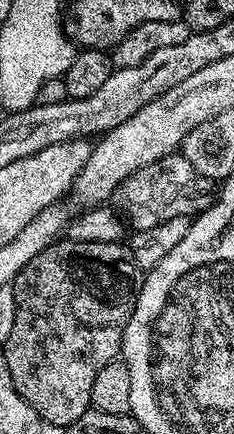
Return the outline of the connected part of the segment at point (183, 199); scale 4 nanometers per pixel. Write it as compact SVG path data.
M183 153L167 155L154 161L154 165L146 165L138 169L138 173L126 177L126 181L122 181L116 190L114 207L126 216L127 226L133 232L145 231L154 229L154 225L162 225L162 221L170 221L170 217L191 216L192 202L199 195L206 194L208 187L209 179L199 175Z

